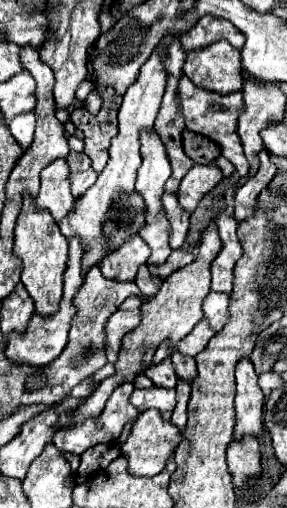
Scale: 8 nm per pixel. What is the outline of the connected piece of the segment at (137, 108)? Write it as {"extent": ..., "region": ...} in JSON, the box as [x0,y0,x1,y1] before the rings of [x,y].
{"extent":[58,48,166,272],"region":[[[156,48],[156,52],[148,58],[148,62],[140,68],[138,80],[124,94],[124,102],[118,110],[118,122],[120,122],[118,136],[112,140],[110,160],[108,160],[104,172],[98,176],[96,184],[86,190],[86,194],[76,198],[72,212],[64,220],[60,220],[60,224],[58,224],[66,238],[80,236],[80,240],[84,244],[84,250],[86,250],[84,260],[82,260],[84,272],[92,264],[96,264],[100,258],[106,256],[106,248],[104,248],[106,238],[102,234],[102,224],[104,224],[106,212],[108,212],[110,204],[114,200],[118,200],[118,194],[122,190],[132,192],[132,188],[134,188],[136,172],[138,172],[140,162],[142,162],[142,158],[140,158],[140,132],[152,128],[152,124],[156,120],[156,114],[158,114],[158,108],[160,108],[160,102],[162,102],[162,96],[164,96],[164,88],[166,88],[166,70],[162,66],[160,48]]]}

